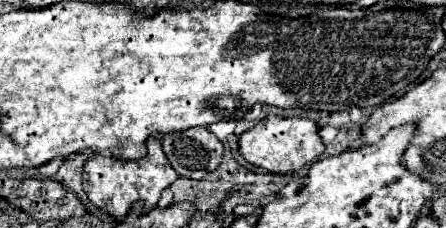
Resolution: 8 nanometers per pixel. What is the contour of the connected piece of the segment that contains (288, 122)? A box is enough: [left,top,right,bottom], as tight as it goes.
[238,115,324,173]

